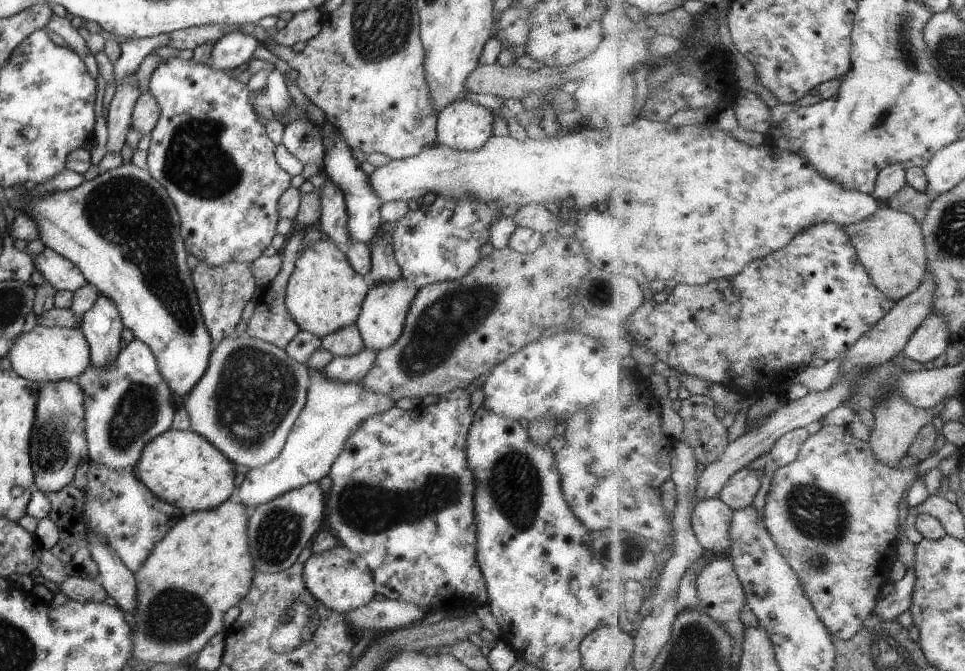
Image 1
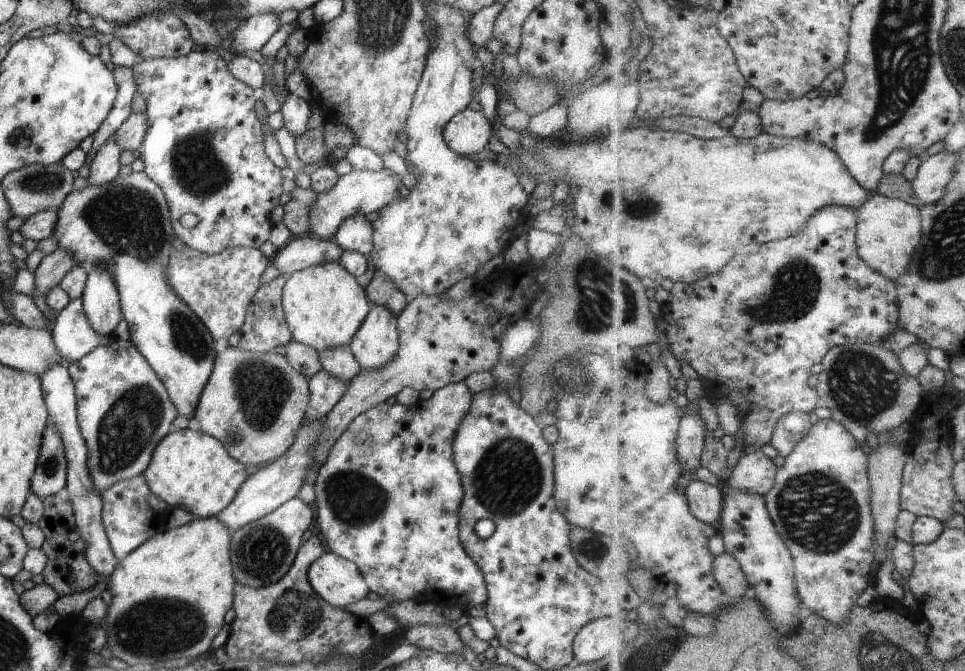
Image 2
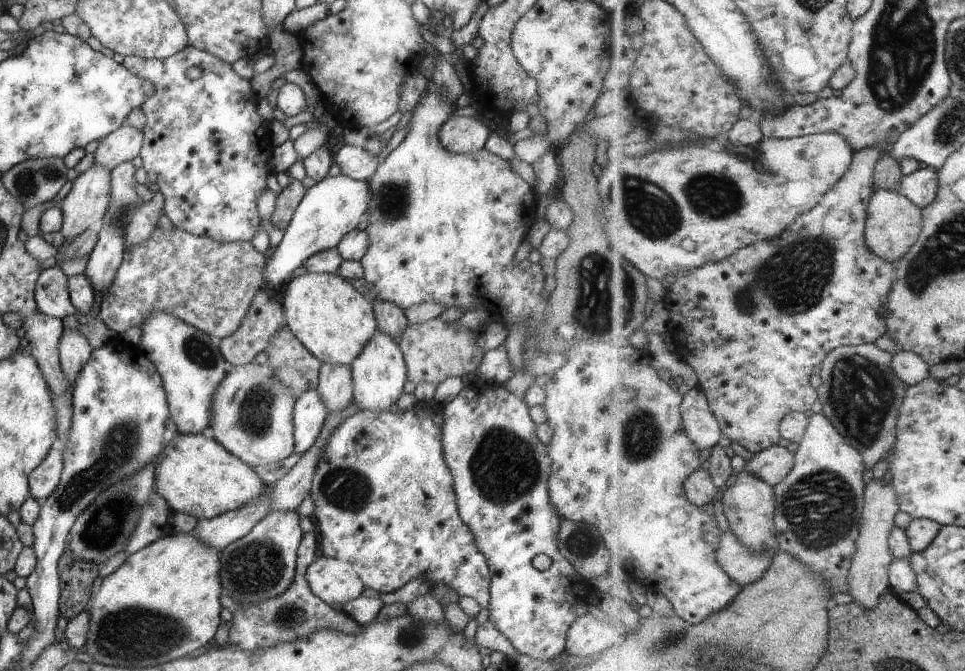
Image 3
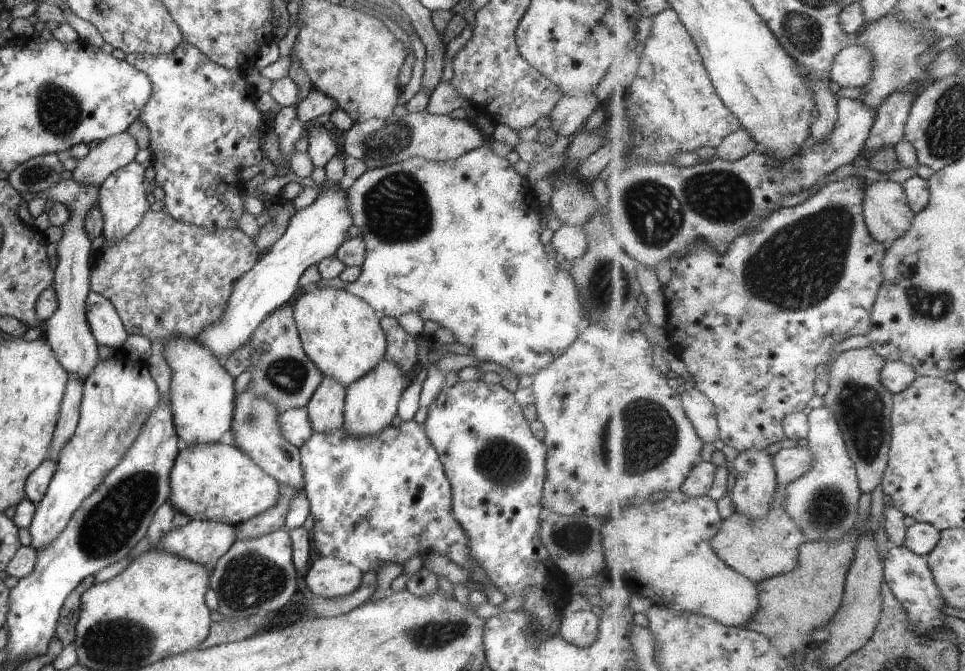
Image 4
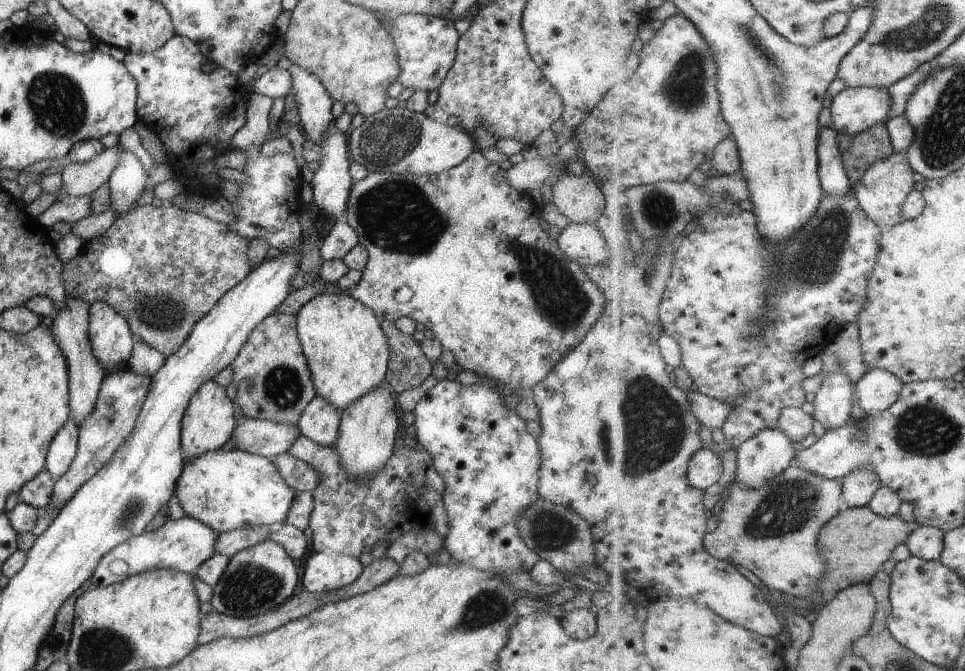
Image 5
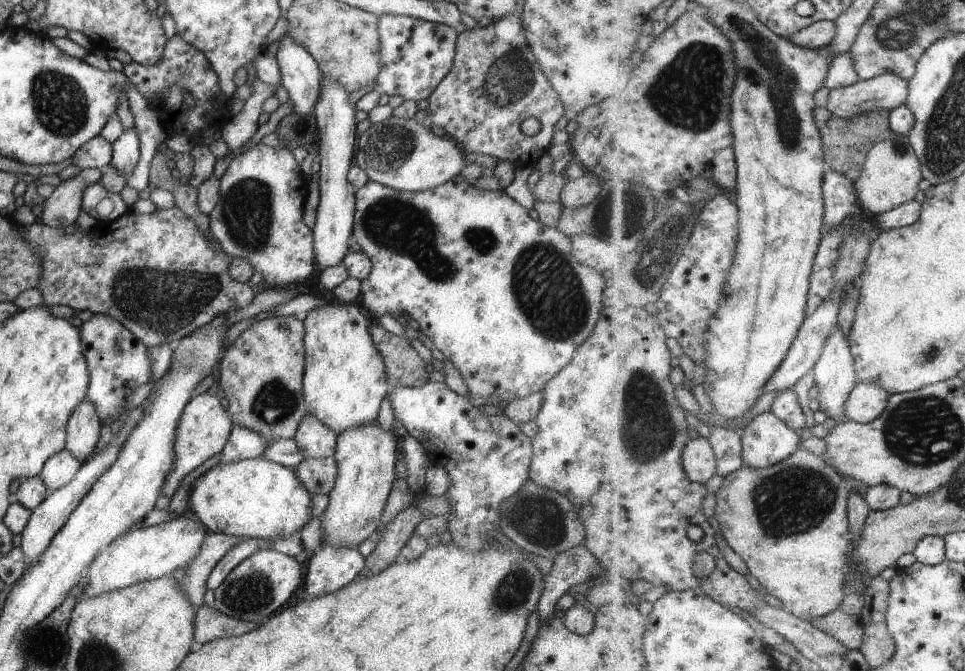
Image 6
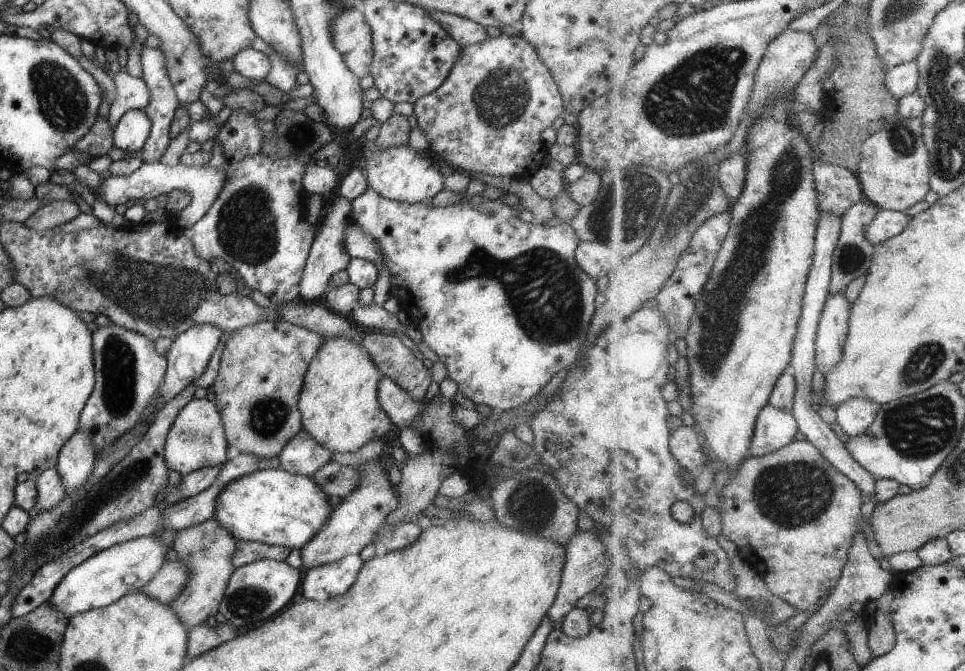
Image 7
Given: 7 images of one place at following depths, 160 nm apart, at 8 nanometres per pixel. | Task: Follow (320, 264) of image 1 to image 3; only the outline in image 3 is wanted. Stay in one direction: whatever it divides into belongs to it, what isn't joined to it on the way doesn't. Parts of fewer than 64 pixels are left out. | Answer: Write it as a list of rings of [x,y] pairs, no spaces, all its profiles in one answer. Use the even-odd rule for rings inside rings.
[[[310,273],[293,277],[283,288],[280,305],[293,336],[321,362],[349,365],[376,329],[371,300],[335,273]]]

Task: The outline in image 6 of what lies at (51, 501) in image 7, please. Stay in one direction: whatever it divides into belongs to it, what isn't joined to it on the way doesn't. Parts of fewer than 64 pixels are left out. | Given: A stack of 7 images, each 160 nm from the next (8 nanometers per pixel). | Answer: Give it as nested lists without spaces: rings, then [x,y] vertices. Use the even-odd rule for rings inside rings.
[[[62,449],[47,458],[38,475],[50,493],[67,484],[80,466],[80,462],[72,454]]]

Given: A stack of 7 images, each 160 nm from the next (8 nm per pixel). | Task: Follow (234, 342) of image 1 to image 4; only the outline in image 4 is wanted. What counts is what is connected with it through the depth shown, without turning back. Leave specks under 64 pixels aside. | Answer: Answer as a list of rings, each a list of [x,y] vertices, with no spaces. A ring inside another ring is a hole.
[[[245,387],[232,400],[229,430],[233,444],[279,484],[301,489],[304,480],[298,448],[284,439],[278,423],[278,414],[278,410],[265,397],[256,397],[251,387]]]

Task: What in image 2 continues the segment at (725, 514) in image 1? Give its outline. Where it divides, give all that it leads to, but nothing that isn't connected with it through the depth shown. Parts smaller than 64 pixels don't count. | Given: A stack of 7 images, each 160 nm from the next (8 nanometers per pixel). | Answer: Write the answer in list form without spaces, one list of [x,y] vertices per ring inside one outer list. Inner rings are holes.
[[[691,481],[683,491],[693,514],[708,525],[718,526],[724,509],[725,490],[717,485]]]

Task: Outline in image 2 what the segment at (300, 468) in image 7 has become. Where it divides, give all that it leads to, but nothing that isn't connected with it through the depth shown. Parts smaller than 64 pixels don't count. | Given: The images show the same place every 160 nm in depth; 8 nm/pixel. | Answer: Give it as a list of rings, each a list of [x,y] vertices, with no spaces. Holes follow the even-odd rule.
[[[348,344],[320,350],[318,359],[327,374],[345,384],[348,384],[361,369]]]

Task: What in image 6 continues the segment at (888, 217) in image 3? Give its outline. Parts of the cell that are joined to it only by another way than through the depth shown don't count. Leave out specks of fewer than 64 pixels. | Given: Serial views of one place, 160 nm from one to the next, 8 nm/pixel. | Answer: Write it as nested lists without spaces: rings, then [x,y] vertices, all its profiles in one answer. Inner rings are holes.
[[[895,135],[895,138],[876,144],[866,158],[861,176],[854,181],[858,204],[875,216],[915,200],[919,194],[919,182],[923,180],[922,162],[910,146],[908,136]]]

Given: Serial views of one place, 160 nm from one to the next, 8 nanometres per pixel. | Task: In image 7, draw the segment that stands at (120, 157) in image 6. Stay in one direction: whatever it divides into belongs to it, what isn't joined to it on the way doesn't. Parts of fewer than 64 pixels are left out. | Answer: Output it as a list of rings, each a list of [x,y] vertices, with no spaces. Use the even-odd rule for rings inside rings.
[[[142,109],[126,110],[113,125],[112,146],[129,153],[141,150],[150,133],[150,118]]]

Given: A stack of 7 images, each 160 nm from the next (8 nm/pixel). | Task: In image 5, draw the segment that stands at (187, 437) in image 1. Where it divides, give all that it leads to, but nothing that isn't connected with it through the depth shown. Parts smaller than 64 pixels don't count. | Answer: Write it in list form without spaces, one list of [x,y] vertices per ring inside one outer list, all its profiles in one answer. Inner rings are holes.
[[[219,447],[196,457],[186,458],[182,465],[173,497],[178,500],[185,515],[201,521],[216,533],[239,527],[279,524],[285,518],[295,494],[294,490],[283,482],[271,460],[256,453],[247,453],[235,448],[223,450]]]

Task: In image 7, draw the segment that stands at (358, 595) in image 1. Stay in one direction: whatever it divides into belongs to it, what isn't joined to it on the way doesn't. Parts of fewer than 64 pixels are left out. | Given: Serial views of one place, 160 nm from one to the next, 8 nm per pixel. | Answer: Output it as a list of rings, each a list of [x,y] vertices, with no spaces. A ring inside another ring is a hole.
[[[345,555],[339,560],[308,568],[301,579],[302,598],[323,602],[331,596],[343,594],[355,582],[363,564],[359,555]]]

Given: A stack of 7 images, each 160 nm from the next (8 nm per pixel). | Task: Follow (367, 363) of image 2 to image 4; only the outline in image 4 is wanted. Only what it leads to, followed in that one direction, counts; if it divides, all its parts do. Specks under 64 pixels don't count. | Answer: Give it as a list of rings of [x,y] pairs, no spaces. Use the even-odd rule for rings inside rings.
[[[381,359],[371,370],[344,388],[344,409],[342,428],[354,437],[374,435],[389,425],[396,414],[396,408],[405,388],[404,374],[391,361]]]

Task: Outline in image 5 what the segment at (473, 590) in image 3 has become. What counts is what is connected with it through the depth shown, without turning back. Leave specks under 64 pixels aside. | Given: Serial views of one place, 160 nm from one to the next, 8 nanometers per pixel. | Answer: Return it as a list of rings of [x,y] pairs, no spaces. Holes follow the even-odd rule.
[[[299,435],[292,443],[291,446],[288,446],[288,449],[285,451],[287,454],[290,454],[292,457],[298,458],[303,462],[306,462],[313,470],[316,470],[318,473],[318,485],[310,492],[312,494],[313,506],[308,518],[308,526],[312,532],[311,538],[311,548],[313,548],[315,553],[327,553],[327,554],[338,554],[348,557],[353,557],[358,559],[359,554],[363,554],[363,552],[370,552],[370,550],[388,534],[388,542],[387,546],[389,546],[398,536],[401,536],[403,533],[417,529],[419,526],[422,526],[423,529],[431,529],[439,530],[441,538],[445,538],[448,531],[447,524],[447,515],[442,503],[441,494],[444,489],[444,480],[437,474],[437,471],[432,467],[432,458],[431,455],[424,450],[423,447],[416,441],[414,447],[411,448],[408,445],[403,444],[401,448],[393,447],[391,451],[391,456],[385,461],[385,464],[372,476],[367,477],[366,479],[361,479],[360,481],[356,481],[352,479],[339,464],[338,452],[333,445],[320,445],[316,442],[313,442],[310,438],[305,438],[303,435]]]

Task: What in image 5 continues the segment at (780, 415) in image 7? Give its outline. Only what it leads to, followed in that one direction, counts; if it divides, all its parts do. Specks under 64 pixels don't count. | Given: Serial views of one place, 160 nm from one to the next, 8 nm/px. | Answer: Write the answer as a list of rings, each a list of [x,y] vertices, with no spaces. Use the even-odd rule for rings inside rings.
[[[762,430],[736,450],[734,482],[760,489],[792,465],[796,452],[782,430]]]

